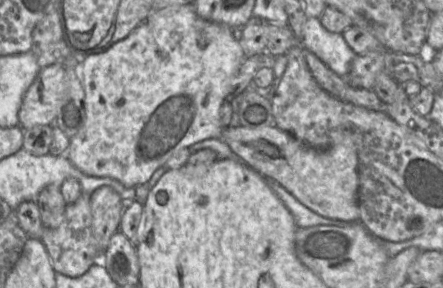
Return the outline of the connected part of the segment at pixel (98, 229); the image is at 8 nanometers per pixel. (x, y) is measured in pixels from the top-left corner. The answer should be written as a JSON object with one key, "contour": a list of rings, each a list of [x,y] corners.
{"contour":[[[100,186],[90,195],[92,233],[100,253],[105,252],[112,235],[120,230],[125,205],[111,186]]]}

